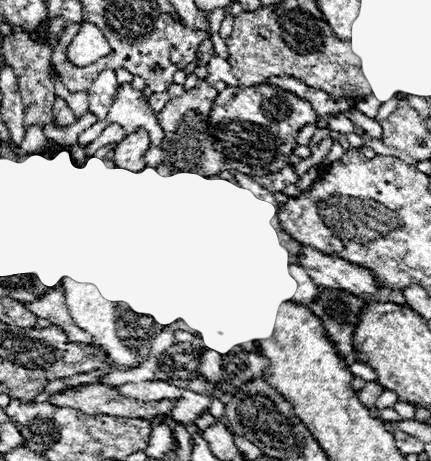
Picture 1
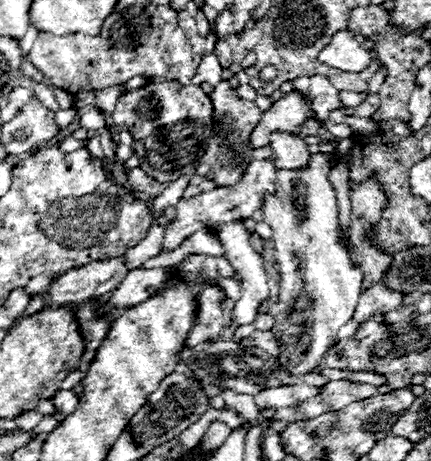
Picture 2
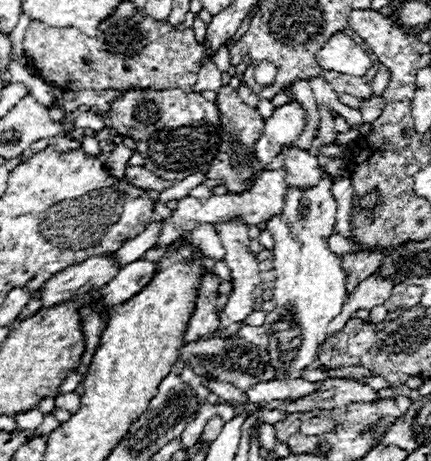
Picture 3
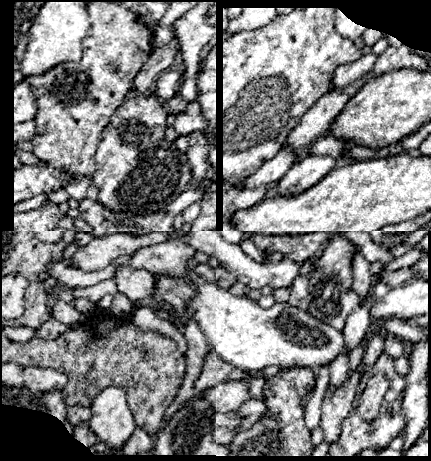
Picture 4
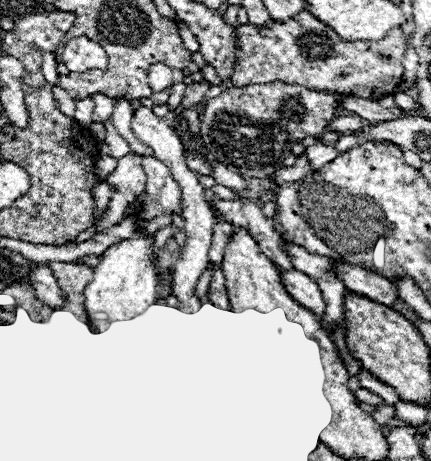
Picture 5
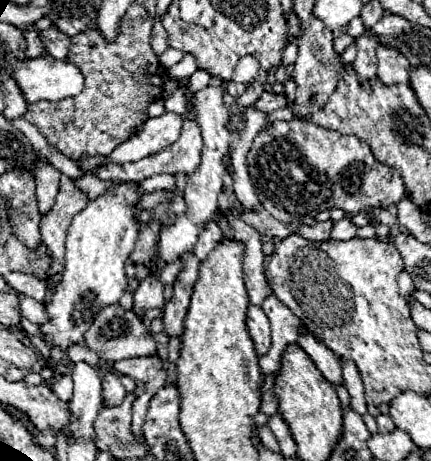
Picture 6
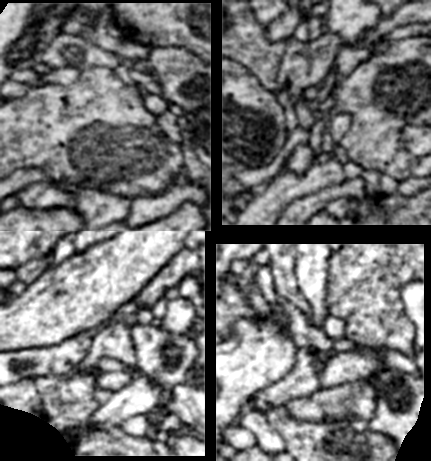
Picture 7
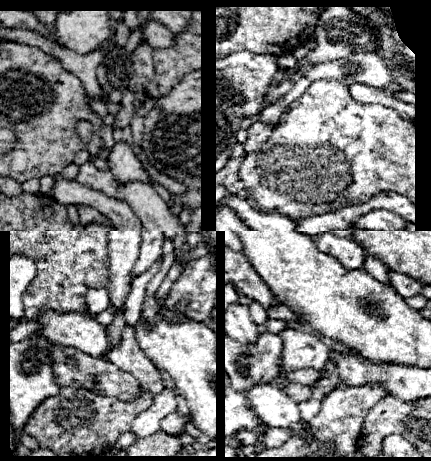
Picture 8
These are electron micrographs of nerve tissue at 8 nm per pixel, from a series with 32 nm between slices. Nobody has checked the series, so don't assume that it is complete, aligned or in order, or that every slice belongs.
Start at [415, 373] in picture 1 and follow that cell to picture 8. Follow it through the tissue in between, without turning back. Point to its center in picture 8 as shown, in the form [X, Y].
[418, 250]

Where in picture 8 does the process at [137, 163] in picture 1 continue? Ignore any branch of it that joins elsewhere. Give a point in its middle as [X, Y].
[125, 241]

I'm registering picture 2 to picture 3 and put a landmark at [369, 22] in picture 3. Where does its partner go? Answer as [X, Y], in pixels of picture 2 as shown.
[371, 20]

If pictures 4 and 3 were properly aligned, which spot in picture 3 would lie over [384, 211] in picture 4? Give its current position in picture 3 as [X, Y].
[146, 376]

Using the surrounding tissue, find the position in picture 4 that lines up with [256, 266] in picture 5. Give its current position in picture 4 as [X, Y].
[266, 213]

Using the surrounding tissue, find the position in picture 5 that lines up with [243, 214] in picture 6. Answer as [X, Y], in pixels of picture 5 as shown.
[232, 195]

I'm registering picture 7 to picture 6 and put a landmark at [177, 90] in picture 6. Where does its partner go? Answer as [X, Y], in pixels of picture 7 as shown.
[354, 196]

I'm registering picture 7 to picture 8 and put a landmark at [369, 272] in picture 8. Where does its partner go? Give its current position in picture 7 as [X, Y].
[65, 257]

